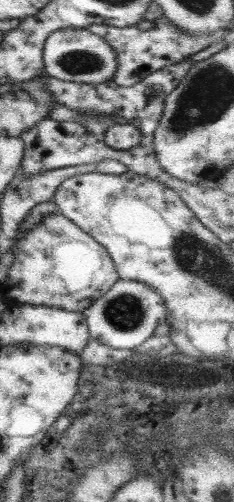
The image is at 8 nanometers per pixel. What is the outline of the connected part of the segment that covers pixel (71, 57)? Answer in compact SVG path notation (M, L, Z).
M64 28L52 31L43 47L43 67L46 76L88 86L113 81L119 64L116 50L88 28Z

